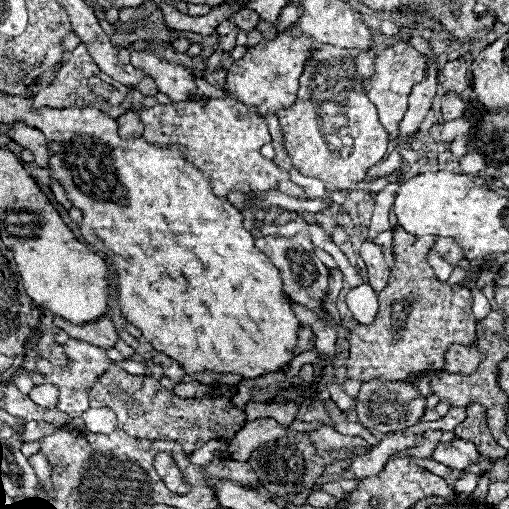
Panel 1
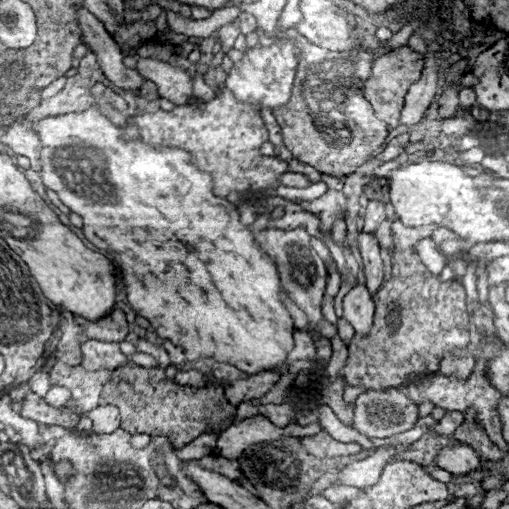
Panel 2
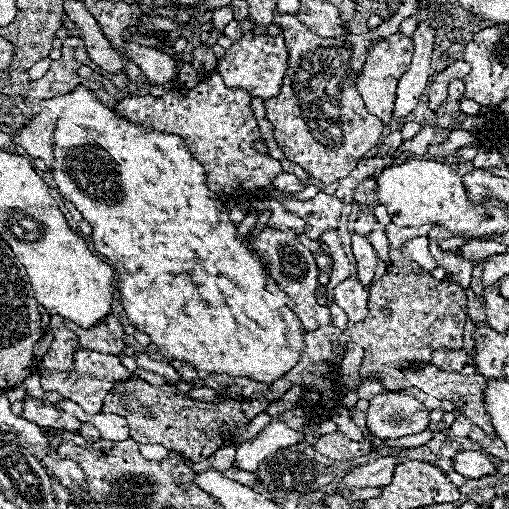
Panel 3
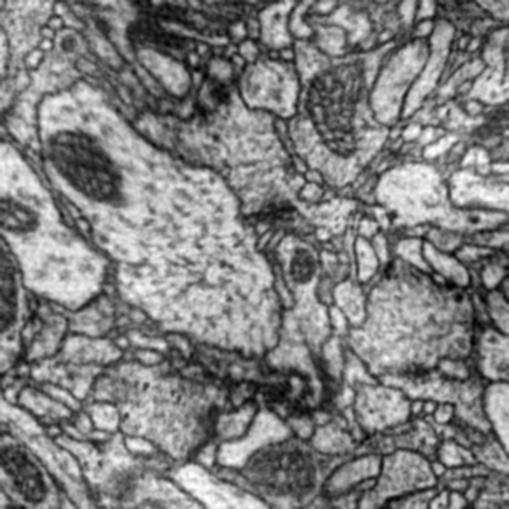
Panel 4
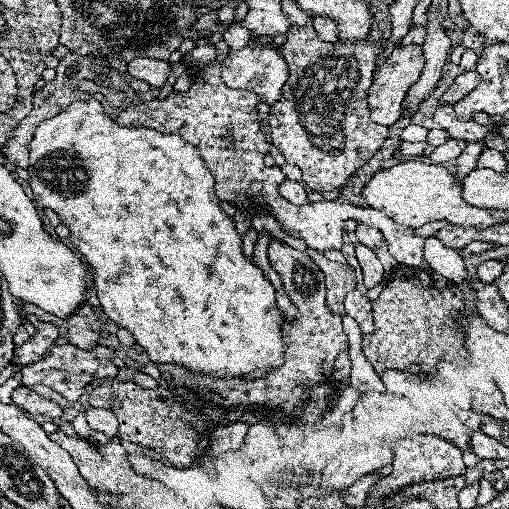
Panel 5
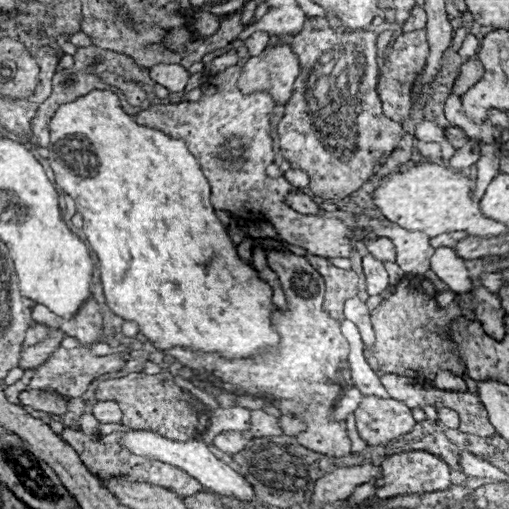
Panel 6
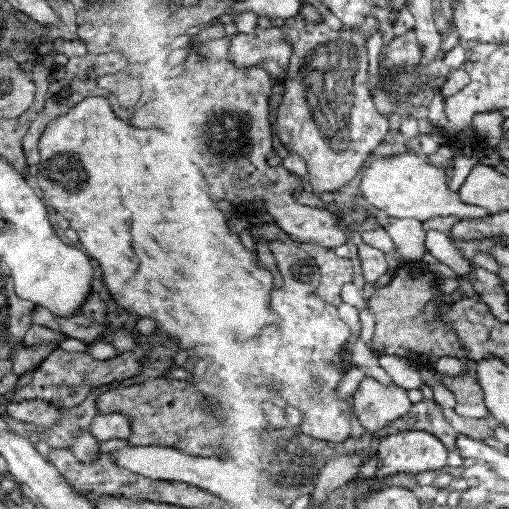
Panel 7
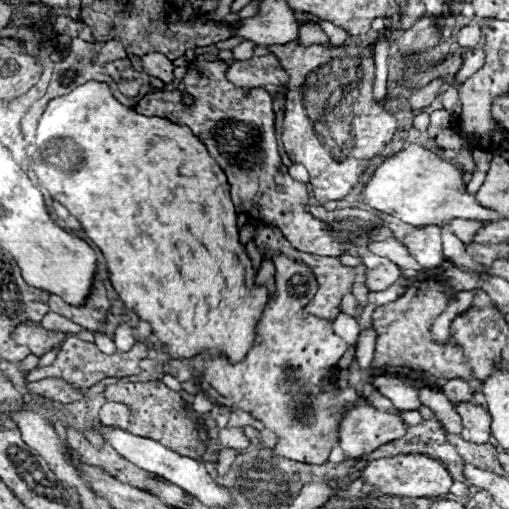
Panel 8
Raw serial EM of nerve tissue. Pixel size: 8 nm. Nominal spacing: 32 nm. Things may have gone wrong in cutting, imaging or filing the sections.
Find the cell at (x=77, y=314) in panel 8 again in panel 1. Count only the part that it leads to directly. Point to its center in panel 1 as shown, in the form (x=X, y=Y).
(x=102, y=334)

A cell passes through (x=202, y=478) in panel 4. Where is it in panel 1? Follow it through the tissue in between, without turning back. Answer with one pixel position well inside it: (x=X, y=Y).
(x=253, y=508)

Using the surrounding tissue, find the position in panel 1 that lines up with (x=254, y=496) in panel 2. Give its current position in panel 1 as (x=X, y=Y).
(x=263, y=496)

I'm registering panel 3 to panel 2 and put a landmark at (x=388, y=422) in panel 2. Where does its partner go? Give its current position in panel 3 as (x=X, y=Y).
(x=402, y=424)

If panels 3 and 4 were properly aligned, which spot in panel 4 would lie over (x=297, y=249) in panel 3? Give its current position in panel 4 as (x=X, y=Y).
(x=308, y=250)

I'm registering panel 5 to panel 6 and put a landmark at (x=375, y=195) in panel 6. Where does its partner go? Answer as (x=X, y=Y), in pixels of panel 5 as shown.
(x=359, y=187)

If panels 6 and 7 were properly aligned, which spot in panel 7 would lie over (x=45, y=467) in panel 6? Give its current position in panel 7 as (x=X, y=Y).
(x=26, y=489)

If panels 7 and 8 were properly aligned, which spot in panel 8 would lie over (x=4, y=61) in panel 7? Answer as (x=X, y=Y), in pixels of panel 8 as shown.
(x=11, y=40)

